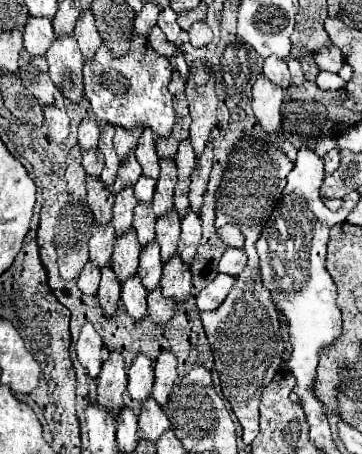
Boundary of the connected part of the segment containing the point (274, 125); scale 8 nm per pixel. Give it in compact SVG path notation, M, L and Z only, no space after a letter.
M260 75L252 87L252 97L254 97L252 109L254 109L254 115L258 119L258 125L268 135L276 135L280 131L280 125L282 125L280 105L284 99L284 89L270 83L264 75Z

